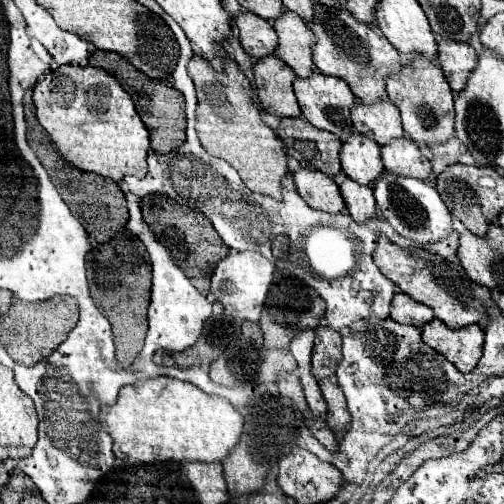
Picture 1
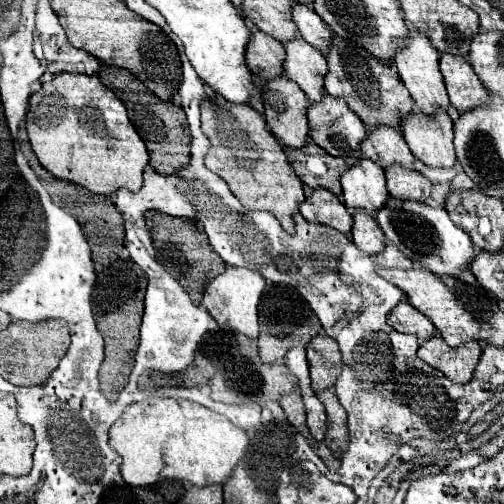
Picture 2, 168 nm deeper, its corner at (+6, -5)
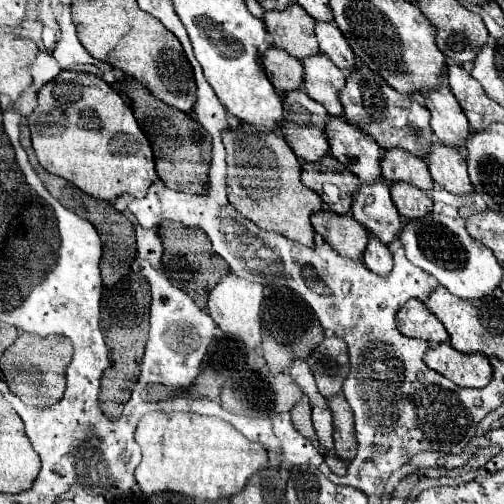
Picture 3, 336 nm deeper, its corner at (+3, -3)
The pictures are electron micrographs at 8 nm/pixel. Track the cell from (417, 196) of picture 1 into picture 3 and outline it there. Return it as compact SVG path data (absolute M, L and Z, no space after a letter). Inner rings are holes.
M429 212L419 220L405 220L399 230L399 240L405 248L407 258L415 266L433 274L441 286L445 286L459 298L471 300L491 294L495 288L499 288L499 280L503 276L501 264L487 246L467 234L461 220Z

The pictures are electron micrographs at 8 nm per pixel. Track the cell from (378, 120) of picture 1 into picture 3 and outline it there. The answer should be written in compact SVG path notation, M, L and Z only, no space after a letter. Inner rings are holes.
M387 148L383 152L381 172L383 172L383 178L387 178L389 182L407 180L423 190L429 190L433 184L427 164L419 156L405 152L403 148Z

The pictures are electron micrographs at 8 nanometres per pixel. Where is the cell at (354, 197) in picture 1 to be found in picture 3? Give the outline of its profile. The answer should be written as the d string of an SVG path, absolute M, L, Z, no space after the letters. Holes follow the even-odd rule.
M369 232L369 242L367 248L363 252L363 262L369 270L377 272L377 274L387 274L393 268L393 256L389 252L389 246L383 244L375 234Z

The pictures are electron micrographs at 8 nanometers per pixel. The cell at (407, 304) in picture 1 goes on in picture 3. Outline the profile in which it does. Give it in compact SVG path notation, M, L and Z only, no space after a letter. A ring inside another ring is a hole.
M409 300L397 312L397 330L409 338L427 342L445 342L449 338L443 324L423 306L421 300Z

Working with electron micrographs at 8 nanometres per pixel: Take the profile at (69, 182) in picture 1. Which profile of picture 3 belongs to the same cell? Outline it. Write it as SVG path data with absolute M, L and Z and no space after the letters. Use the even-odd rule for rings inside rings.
M89 194L79 196L79 216L85 216L85 220L89 220L101 236L101 242L103 242L103 258L101 258L103 284L105 286L117 284L125 274L129 274L131 262L135 258L135 230L133 230L133 224L121 212L117 212L111 202L93 198Z

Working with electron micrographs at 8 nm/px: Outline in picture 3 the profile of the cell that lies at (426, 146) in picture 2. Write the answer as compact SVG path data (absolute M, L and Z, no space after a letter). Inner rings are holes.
M433 142L431 152L427 154L427 162L433 180L445 186L447 190L457 194L473 192L473 186L467 176L467 162L461 154L461 148Z

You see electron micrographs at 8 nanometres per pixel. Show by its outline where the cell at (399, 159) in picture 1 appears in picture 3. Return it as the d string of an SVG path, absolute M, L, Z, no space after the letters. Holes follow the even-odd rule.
M393 182L391 184L393 202L403 218L421 218L425 212L431 212L433 200L427 196L425 190L413 186L411 182Z

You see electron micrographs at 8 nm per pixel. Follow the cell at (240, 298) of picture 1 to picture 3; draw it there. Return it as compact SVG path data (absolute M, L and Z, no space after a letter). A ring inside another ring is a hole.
M227 274L223 280L215 284L209 292L209 314L215 324L237 338L241 338L249 348L257 348L261 342L261 302L263 302L263 284L251 282L247 278Z

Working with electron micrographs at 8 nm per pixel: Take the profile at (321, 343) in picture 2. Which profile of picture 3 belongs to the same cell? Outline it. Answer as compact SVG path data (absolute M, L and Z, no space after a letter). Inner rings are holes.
M327 336L311 352L307 362L317 380L317 388L325 398L341 392L341 384L349 372L349 354L347 344L339 336Z

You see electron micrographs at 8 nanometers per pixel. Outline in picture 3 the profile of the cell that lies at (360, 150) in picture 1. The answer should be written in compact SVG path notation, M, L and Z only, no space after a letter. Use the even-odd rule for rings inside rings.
M377 178L371 184L361 184L353 196L351 216L361 222L369 232L389 244L397 238L401 216L391 200L389 184L385 178Z

